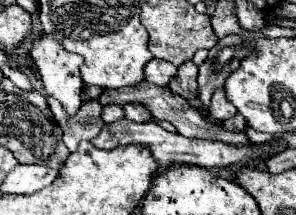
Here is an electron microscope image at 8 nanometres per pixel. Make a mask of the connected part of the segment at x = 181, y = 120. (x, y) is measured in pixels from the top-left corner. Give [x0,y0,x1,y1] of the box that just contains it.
[100,82,248,144]

